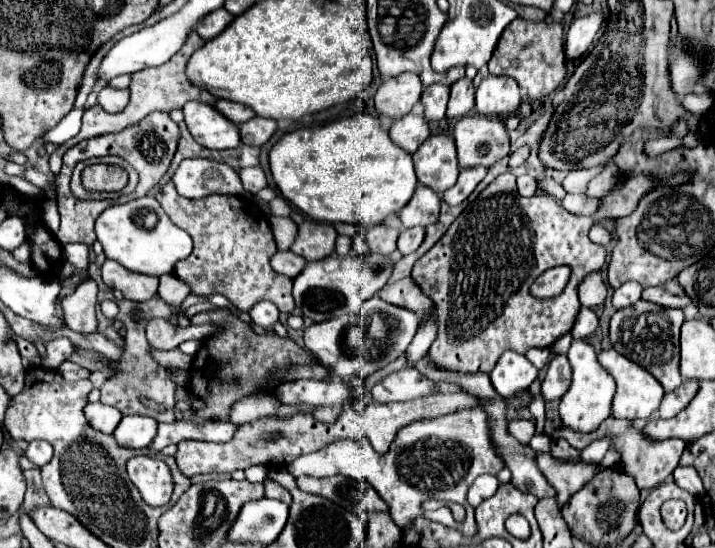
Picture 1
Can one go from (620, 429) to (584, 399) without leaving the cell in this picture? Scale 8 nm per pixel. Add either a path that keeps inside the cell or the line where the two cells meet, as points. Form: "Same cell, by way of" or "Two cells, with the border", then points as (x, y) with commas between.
Two cells, with the border (563, 425), (571, 428), (571, 430), (581, 431), (584, 433), (594, 432), (607, 418), (610, 418), (612, 415)

